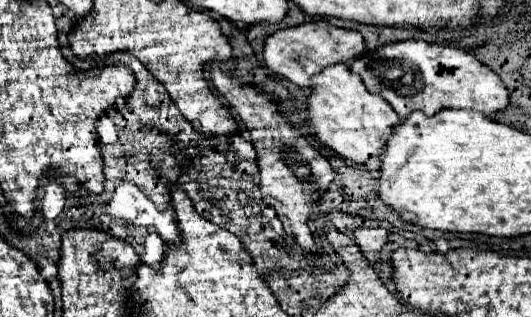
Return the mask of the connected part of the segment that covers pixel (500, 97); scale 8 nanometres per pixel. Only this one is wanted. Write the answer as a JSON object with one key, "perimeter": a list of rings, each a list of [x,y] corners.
{"perimeter":[[[407,40],[379,46],[351,64],[369,92],[383,96],[401,118],[419,110],[427,116],[443,108],[471,108],[493,116],[509,106],[509,90],[501,78],[469,52],[455,46],[437,46],[423,40]]]}

